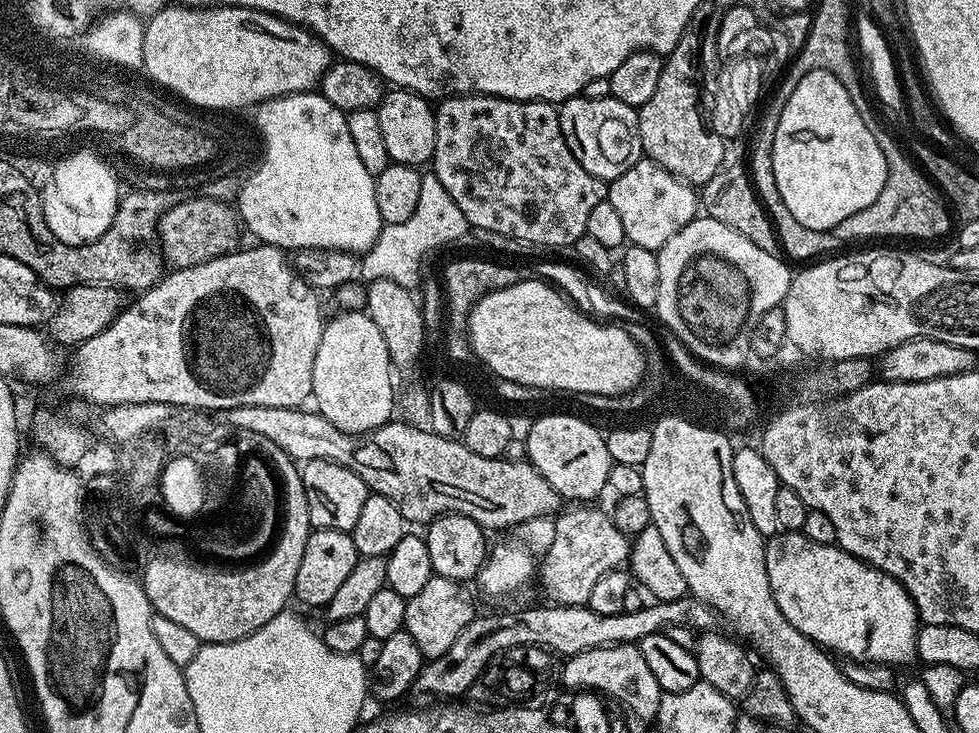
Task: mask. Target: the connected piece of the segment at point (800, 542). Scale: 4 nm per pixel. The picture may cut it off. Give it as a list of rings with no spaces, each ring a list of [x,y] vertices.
[[[803,531],[767,537],[764,553],[766,574],[770,578],[770,590],[774,594],[774,602],[778,602],[778,610],[782,610],[788,621],[815,644],[837,657],[848,656],[844,658],[861,664],[897,666],[896,664],[908,664],[917,659],[916,604],[893,576],[878,570],[865,560],[851,556],[836,544],[810,542]]]

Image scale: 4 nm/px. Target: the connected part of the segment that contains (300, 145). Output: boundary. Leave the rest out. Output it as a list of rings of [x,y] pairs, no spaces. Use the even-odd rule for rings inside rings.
[[[309,90],[307,92],[296,92],[292,96],[279,96],[277,100],[265,100],[263,104],[255,109],[258,124],[261,127],[263,136],[263,153],[258,167],[251,173],[249,182],[245,187],[243,196],[239,198],[238,216],[244,224],[257,237],[259,243],[272,244],[281,250],[299,250],[301,248],[329,248],[330,250],[342,250],[353,254],[363,254],[378,238],[382,227],[382,221],[378,214],[378,202],[374,202],[374,186],[376,181],[362,166],[358,159],[358,152],[354,150],[354,142],[350,142],[350,126],[348,125],[347,115],[339,112],[328,99],[320,95],[319,91]]]

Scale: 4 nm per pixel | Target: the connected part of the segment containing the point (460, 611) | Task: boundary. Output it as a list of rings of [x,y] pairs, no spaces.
[[[433,574],[430,582],[418,590],[418,594],[407,597],[403,631],[408,632],[414,642],[418,642],[418,650],[428,660],[446,654],[458,634],[462,634],[462,630],[466,630],[466,626],[470,626],[470,622],[476,619],[478,609],[471,594],[464,588],[467,587],[461,581]]]

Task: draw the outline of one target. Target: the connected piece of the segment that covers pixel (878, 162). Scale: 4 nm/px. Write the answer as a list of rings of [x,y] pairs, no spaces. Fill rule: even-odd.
[[[810,70],[794,86],[794,94],[782,110],[782,116],[774,135],[773,174],[782,202],[794,218],[811,230],[832,232],[840,222],[858,210],[866,210],[878,194],[888,177],[888,163],[874,142],[874,134],[862,122],[862,114],[850,102],[850,94],[842,82],[838,82],[835,72]]]

